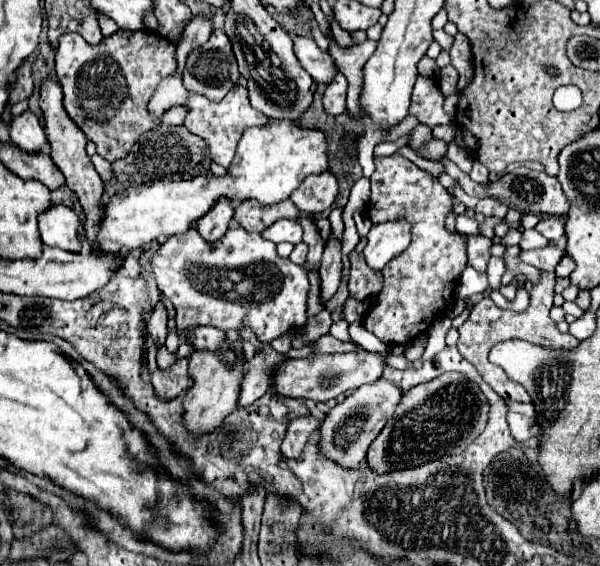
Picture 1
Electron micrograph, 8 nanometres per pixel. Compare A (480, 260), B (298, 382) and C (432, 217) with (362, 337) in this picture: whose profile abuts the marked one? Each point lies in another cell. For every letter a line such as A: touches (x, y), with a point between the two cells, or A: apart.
A: apart
B: touches (372, 351)
C: touches (374, 335)

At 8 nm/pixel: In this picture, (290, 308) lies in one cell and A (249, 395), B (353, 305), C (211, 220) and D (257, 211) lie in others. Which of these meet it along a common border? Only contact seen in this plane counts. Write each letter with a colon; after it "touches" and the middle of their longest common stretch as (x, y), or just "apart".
A: touches (254, 335)
B: apart
C: touches (214, 241)
D: touches (245, 229)

